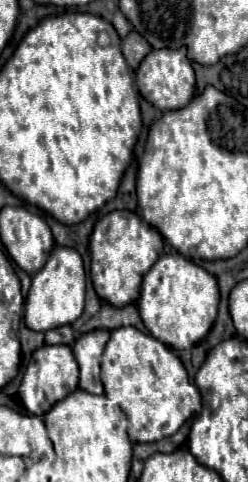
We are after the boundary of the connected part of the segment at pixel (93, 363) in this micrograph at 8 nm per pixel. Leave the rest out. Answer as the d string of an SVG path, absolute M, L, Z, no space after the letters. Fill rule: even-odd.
M95 329L95 331L83 333L73 345L73 353L81 371L79 387L95 395L103 393L103 385L99 379L99 359L105 349L105 343L109 341L109 335L111 333L105 329Z

